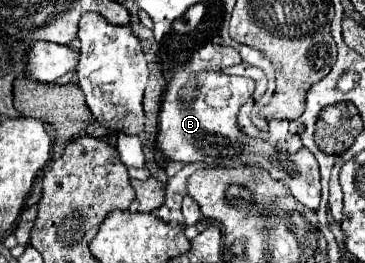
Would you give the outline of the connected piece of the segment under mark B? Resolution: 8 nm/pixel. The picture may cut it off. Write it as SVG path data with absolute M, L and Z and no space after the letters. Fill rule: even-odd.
M178 69L172 75L172 81L162 99L158 137L156 137L158 147L166 153L166 157L182 163L204 161L222 167L238 167L238 165L264 167L270 171L274 179L284 181L284 185L300 203L316 211L320 205L320 171L314 155L304 147L298 153L288 155L270 147L266 141L248 139L240 133L236 125L236 115L240 105L244 105L252 93L254 81L246 77L230 77L224 73L188 75L184 69ZM188 81L194 81L196 89L190 99L184 99L180 91L186 87Z

